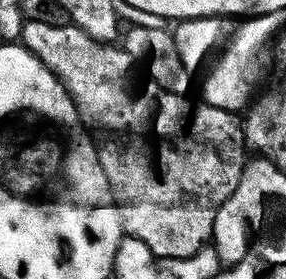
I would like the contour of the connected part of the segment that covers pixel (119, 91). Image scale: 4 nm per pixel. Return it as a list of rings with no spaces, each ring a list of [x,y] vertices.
[[[25,21],[19,42],[55,77],[61,75],[61,70],[65,72],[67,66],[81,66],[75,68],[75,74],[69,74],[71,78],[62,80],[66,93],[103,129],[110,130],[113,134],[125,134],[126,140],[129,141],[129,147],[125,150],[125,163],[117,174],[118,180],[121,181],[119,198],[123,203],[124,229],[130,235],[143,240],[151,248],[153,257],[158,260],[182,260],[199,252],[212,239],[216,213],[235,192],[251,158],[248,148],[245,147],[245,130],[237,119],[240,117],[218,106],[211,106],[204,100],[189,102],[190,99],[187,99],[186,95],[167,92],[159,84],[149,81],[142,71],[140,74],[133,58],[120,45],[95,40],[78,26],[56,26]]]

